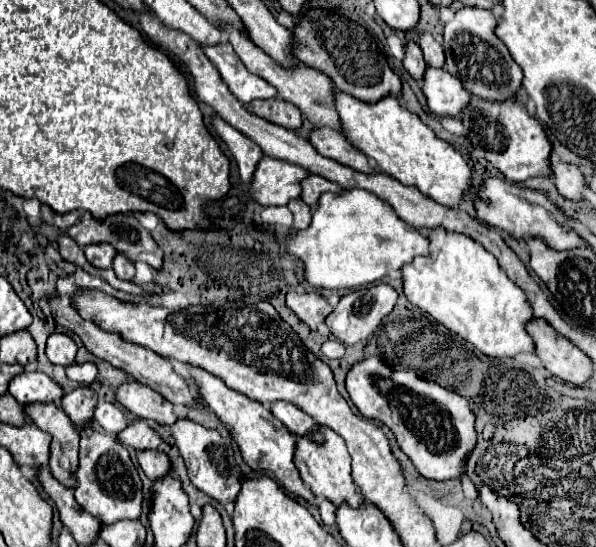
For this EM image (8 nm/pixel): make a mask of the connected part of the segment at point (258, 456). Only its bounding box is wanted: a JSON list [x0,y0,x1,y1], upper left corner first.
[186,364,314,504]

